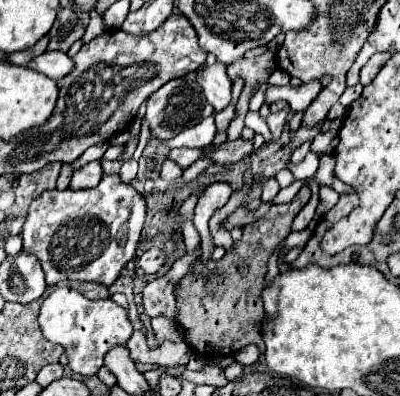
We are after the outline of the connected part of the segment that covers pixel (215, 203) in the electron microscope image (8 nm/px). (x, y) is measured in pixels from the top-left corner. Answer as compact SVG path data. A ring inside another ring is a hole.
M210 184L204 190L204 194L198 198L196 212L194 212L194 226L202 238L202 258L200 260L208 260L214 248L214 240L208 230L208 220L218 208L222 208L228 202L230 196L232 196L232 188L228 184Z

